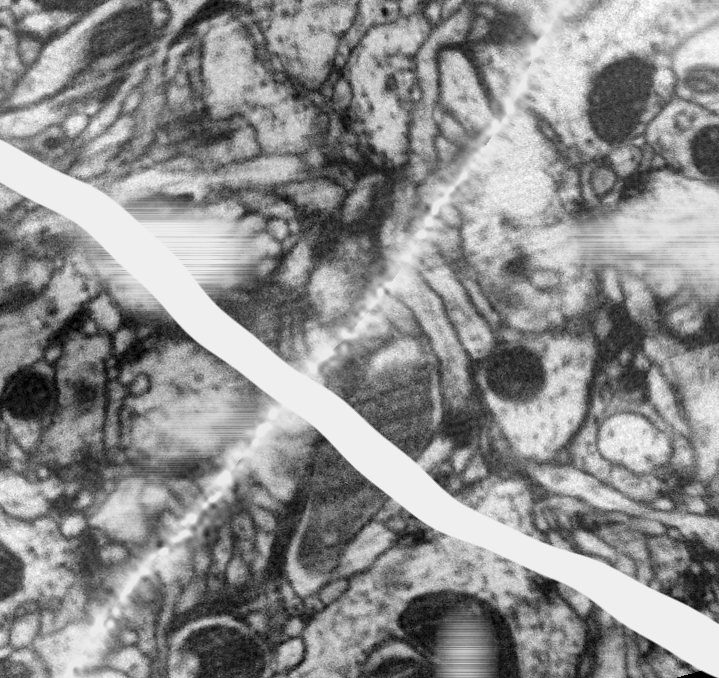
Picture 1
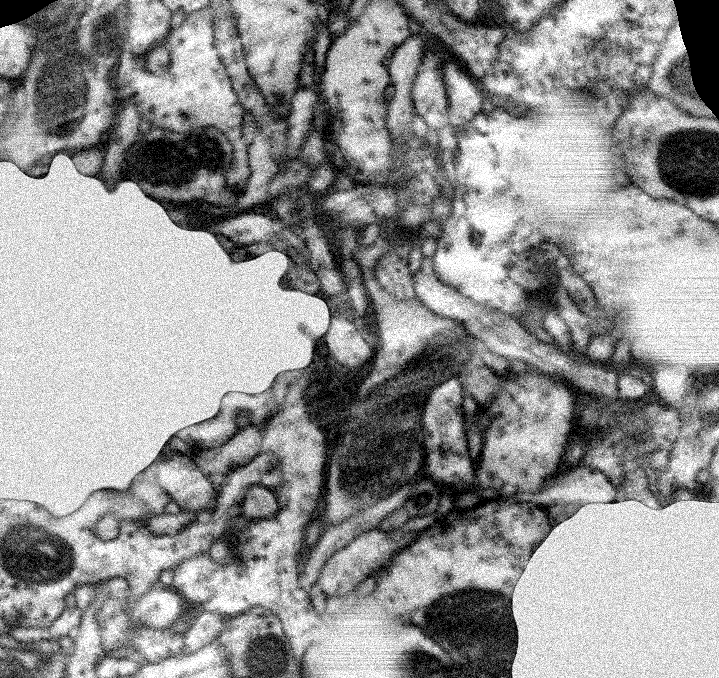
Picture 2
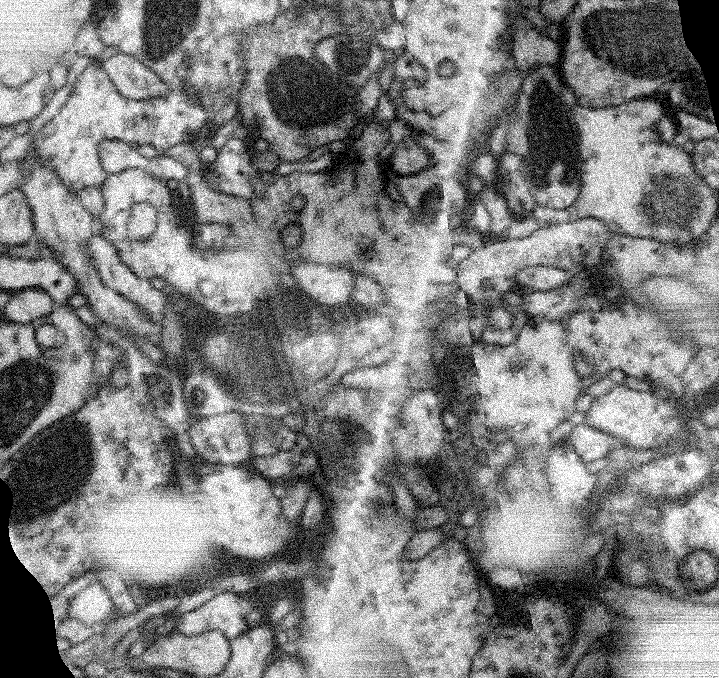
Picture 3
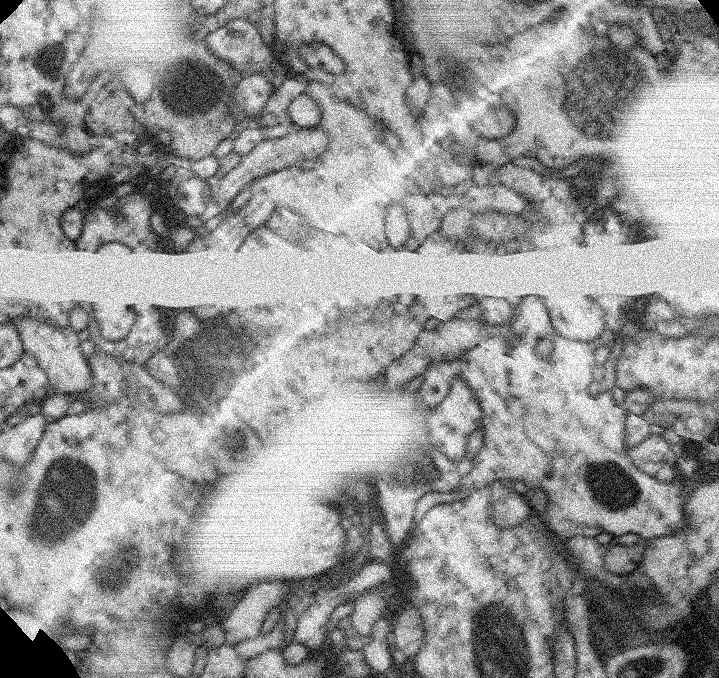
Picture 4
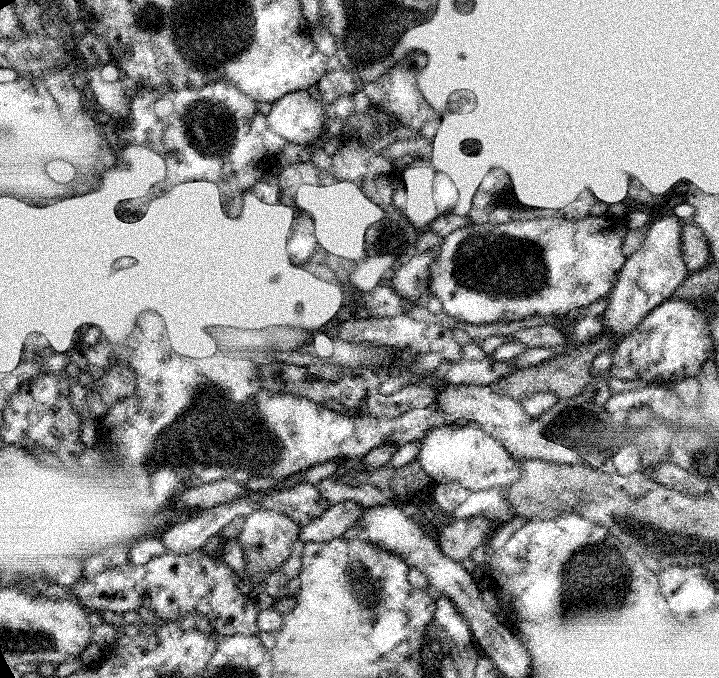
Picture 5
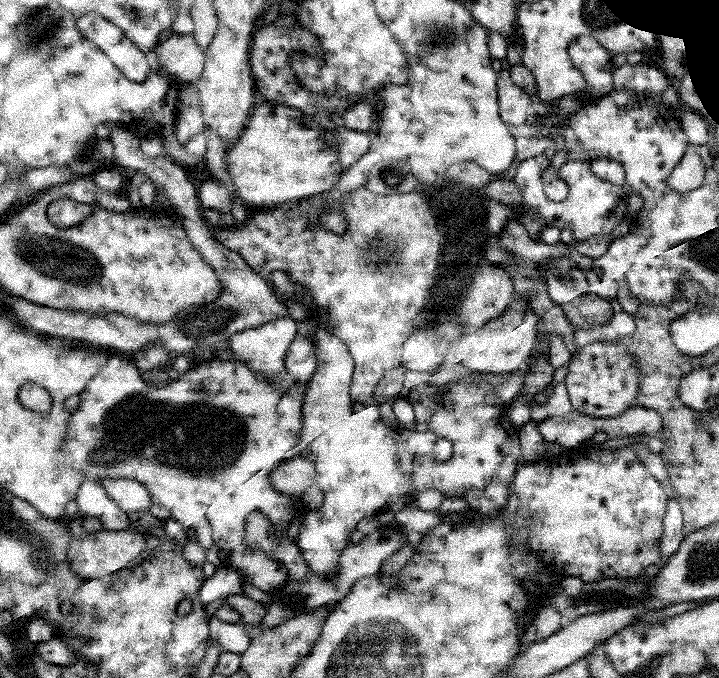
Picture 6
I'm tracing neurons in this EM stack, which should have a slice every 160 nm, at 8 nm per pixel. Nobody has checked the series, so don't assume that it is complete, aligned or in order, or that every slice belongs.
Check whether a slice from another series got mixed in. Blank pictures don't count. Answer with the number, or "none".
5

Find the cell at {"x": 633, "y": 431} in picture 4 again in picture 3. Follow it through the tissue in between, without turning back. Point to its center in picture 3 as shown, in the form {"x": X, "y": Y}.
{"x": 591, "y": 443}

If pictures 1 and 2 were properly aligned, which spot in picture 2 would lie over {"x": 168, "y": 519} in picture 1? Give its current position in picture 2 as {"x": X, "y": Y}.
{"x": 197, "y": 497}

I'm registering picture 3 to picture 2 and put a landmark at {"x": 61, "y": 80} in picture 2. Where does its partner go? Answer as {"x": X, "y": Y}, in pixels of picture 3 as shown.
{"x": 636, "y": 38}

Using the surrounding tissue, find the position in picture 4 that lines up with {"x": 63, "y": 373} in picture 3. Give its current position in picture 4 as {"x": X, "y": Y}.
{"x": 92, "y": 475}

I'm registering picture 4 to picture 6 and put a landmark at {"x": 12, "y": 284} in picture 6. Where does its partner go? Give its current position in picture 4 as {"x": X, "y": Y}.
{"x": 541, "y": 649}

